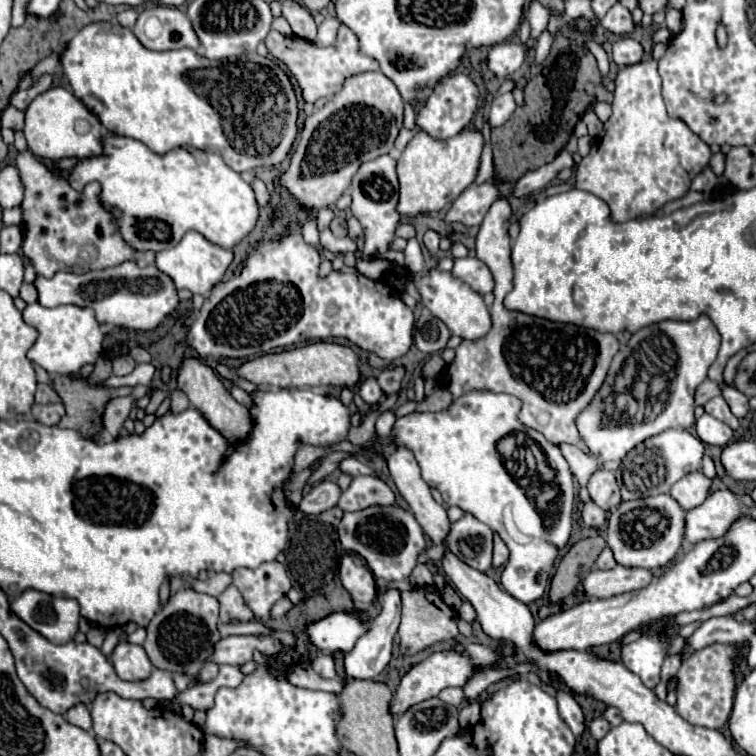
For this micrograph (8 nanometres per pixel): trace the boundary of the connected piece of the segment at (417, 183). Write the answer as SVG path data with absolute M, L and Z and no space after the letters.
M465 129L455 139L447 141L435 141L427 133L419 131L397 159L399 215L401 217L429 215L441 211L447 203L455 201L475 181L481 149L483 149L483 137L475 129Z

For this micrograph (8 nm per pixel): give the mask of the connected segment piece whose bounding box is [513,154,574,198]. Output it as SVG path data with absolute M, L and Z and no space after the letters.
M559 154L551 163L535 169L535 171L529 171L525 173L519 181L513 191L513 195L517 198L522 198L525 193L531 193L531 191L537 191L537 189L543 189L545 185L549 185L555 175L563 169L563 167L573 167L574 161L571 154Z

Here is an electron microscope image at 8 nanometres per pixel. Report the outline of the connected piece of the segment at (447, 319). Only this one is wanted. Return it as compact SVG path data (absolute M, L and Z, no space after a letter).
M431 269L429 275L421 277L419 291L421 291L421 297L423 297L421 303L435 317L439 317L451 329L453 335L467 339L467 341L479 341L491 329L491 313L489 313L483 297L479 293L471 291L471 287L467 287L467 283L453 277L451 273Z

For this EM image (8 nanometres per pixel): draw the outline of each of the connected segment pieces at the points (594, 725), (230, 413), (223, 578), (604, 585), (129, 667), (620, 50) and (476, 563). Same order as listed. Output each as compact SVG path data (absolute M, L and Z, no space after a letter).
M595 717L591 723L589 723L589 731L593 735L593 739L603 739L607 735L607 731L611 729L611 725L603 719L603 717Z
M187 357L181 361L179 365L179 373L177 373L177 385L181 391L187 393L189 397L189 403L199 409L207 421L217 429L221 431L227 441L229 441L229 449L233 449L233 443L237 439L243 439L249 431L251 431L251 419L249 419L249 409L241 403L237 403L231 393L225 389L223 381L219 379L219 375L205 363L201 363L199 359L195 357Z
M211 573L207 581L191 581L189 587L213 597L219 597L229 585L233 583L233 579L227 573Z
M617 565L611 571L589 571L583 577L583 593L587 597L613 597L645 587L653 579L649 569L627 569Z
M129 641L117 643L111 653L111 663L115 673L123 681L141 681L147 679L153 671L153 665L141 645L133 645Z
M623 37L613 43L613 61L619 67L635 65L643 59L643 47L633 37Z
M465 513L459 521L451 523L447 547L469 567L487 571L493 555L493 531L473 515Z

